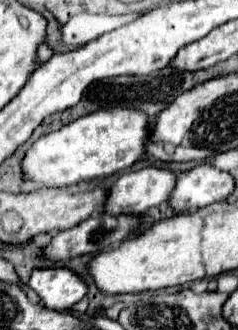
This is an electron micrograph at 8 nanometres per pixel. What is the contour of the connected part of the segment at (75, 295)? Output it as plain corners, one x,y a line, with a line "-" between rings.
67,268
33,270
29,288
37,294
39,302
51,310
69,310
87,294
83,280

